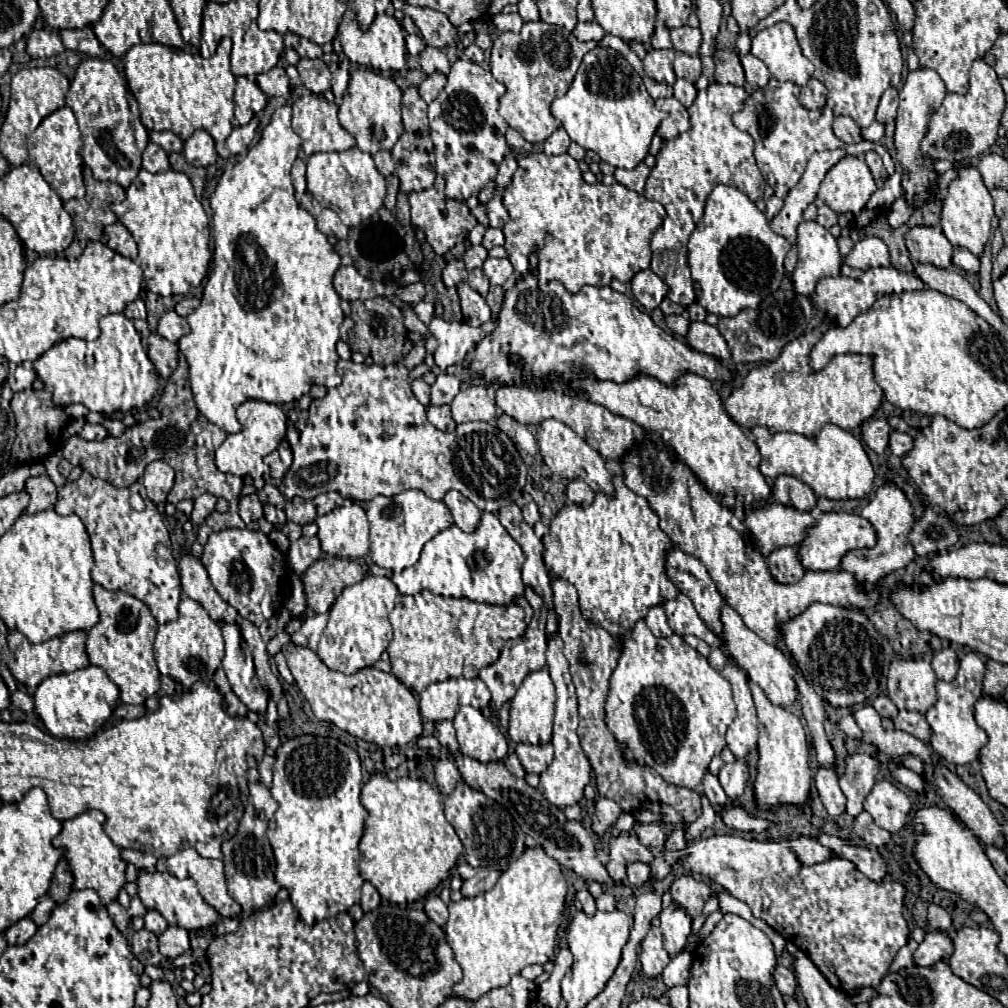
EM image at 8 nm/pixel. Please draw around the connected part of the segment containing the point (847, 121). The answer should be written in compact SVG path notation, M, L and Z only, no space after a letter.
M836 116L834 118L834 134L844 142L844 144L858 144L862 142L862 134L860 128L856 126L856 122L848 116Z

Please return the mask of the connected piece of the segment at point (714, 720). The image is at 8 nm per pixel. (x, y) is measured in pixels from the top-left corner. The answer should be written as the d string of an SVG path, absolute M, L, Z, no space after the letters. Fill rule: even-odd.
M638 620L634 624L630 634L624 638L618 666L610 676L610 688L604 706L604 722L612 732L624 760L628 762L634 760L640 766L648 766L656 770L672 786L696 790L702 784L704 794L718 810L724 806L728 798L718 778L708 772L708 764L712 756L722 752L722 748L726 746L724 734L734 718L736 718L736 704L732 700L730 684L726 678L722 678L720 672L716 672L708 664L708 660L702 654L698 654L692 646L688 646L684 638L678 634L672 634L668 638L658 638L648 630L644 620Z

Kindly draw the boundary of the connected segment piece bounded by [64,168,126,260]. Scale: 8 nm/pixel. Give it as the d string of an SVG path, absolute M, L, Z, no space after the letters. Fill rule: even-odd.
M84 168L84 182L86 182L86 196L82 200L68 200L64 204L66 210L70 212L70 216L74 220L74 228L76 228L76 238L74 238L72 246L64 252L68 260L78 258L82 254L86 242L90 242L90 240L102 240L104 228L108 224L116 222L116 214L110 210L110 206L114 203L122 202L126 197L125 189L119 184L94 180L94 176L92 176L92 172L88 168Z

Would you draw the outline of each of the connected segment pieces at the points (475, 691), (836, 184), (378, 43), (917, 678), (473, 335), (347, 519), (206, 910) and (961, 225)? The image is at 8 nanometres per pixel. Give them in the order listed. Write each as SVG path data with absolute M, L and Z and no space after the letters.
M450 678L430 684L418 694L420 714L426 722L452 720L458 708L469 705L477 709L488 706L490 692L480 678Z
M844 156L824 176L818 198L834 212L860 214L868 198L876 192L876 182L862 158Z
M346 12L342 24L340 24L340 42L344 48L344 54L350 58L352 64L358 66L368 66L376 72L384 70L402 70L406 66L406 46L404 46L404 32L402 26L396 22L394 16L388 14L378 14L372 26L362 32L358 28L358 22L354 18L354 12Z
M894 660L888 672L888 696L902 710L926 714L936 704L936 674L926 660Z
M438 316L432 318L428 330L438 340L434 360L440 370L446 370L452 364L460 364L468 350L482 340L480 328L472 328L466 322L446 322Z
M346 502L340 508L320 516L318 538L326 554L338 558L364 558L370 552L368 518L360 504Z
M140 872L138 874L138 896L142 900L142 904L148 908L148 910L156 910L160 912L166 922L170 926L180 926L184 930L200 930L200 928L208 928L212 924L216 924L222 916L210 906L204 902L204 898L198 894L198 888L196 888L196 882L192 878L184 878L184 880L178 880L176 876L168 874L168 872Z
M966 166L960 170L958 178L948 186L948 194L944 198L940 226L944 236L950 240L952 246L968 248L974 256L984 252L986 242L990 240L990 222L994 218L994 200L988 188L982 182L980 172L974 166Z

